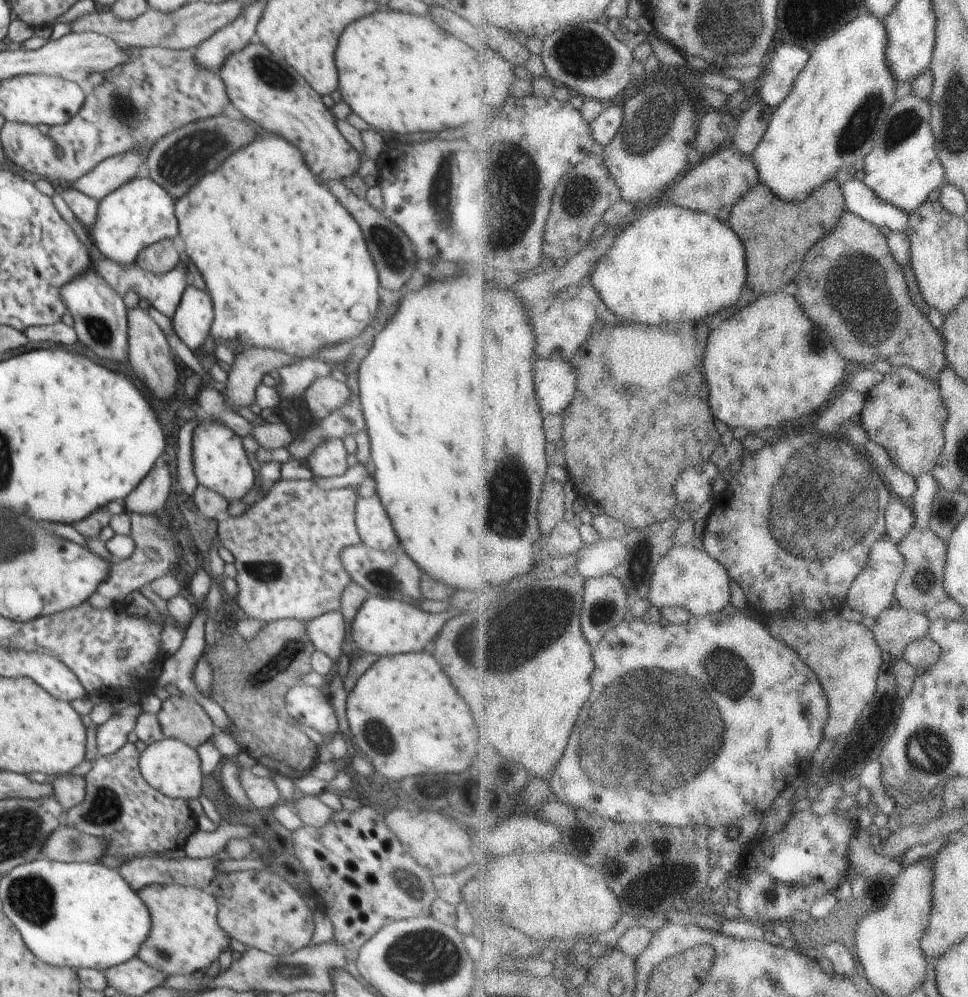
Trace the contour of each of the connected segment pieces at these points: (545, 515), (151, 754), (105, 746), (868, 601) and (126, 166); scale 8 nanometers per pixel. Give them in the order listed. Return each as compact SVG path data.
M548 478L544 484L543 498L540 504L540 524L546 537L566 518L566 488L564 483Z
M165 737L148 745L139 757L139 770L149 786L172 799L198 799L202 795L203 775L197 750L187 746L184 741Z
M141 704L128 706L128 710L113 715L105 724L98 726L96 744L98 756L115 754L128 742L128 733L133 731L135 721L141 714Z
M888 536L882 537L871 552L871 561L867 569L856 579L852 585L847 604L854 610L865 614L866 617L878 618L887 608L892 606L897 598L897 588L900 578L907 569L906 555L900 550L900 545Z
M130 150L124 154L107 158L96 165L74 182L74 188L94 200L100 201L111 192L124 186L128 180L138 176L138 168L144 163L146 156L138 150Z

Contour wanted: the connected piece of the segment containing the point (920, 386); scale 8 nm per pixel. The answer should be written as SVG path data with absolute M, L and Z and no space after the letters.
M895 366L884 380L868 392L860 422L869 436L869 440L876 440L890 452L896 466L904 472L920 478L922 473L931 473L938 465L939 458L945 448L945 425L949 420L949 410L941 397L941 387L934 379L924 378L918 370L911 366Z

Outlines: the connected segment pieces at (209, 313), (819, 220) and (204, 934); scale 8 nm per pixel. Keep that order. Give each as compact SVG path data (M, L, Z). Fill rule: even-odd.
M189 284L182 294L182 300L172 320L173 328L180 340L192 352L204 350L213 318L214 306L212 306L211 295Z
M834 177L806 202L786 202L770 186L759 183L742 202L732 208L728 226L732 226L748 248L748 286L760 296L776 294L788 284L797 282L808 254L819 242L830 236L847 211L843 183Z
M152 884L137 892L150 912L152 927L148 939L143 943L138 956L146 964L160 970L165 977L173 975L191 975L198 970L206 970L214 961L218 961L222 952L231 946L231 937L219 926L216 892L212 889L200 889L190 885Z

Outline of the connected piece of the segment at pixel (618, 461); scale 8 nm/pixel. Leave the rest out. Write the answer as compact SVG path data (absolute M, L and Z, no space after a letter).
M708 318L659 327L638 323L602 326L571 360L580 376L580 394L572 404L572 412L566 412L564 438L568 444L568 468L578 482L579 494L592 496L606 508L608 516L621 520L629 531L650 528L679 514L678 480L692 466L709 461L722 445L705 366L709 340L714 331L710 321Z

